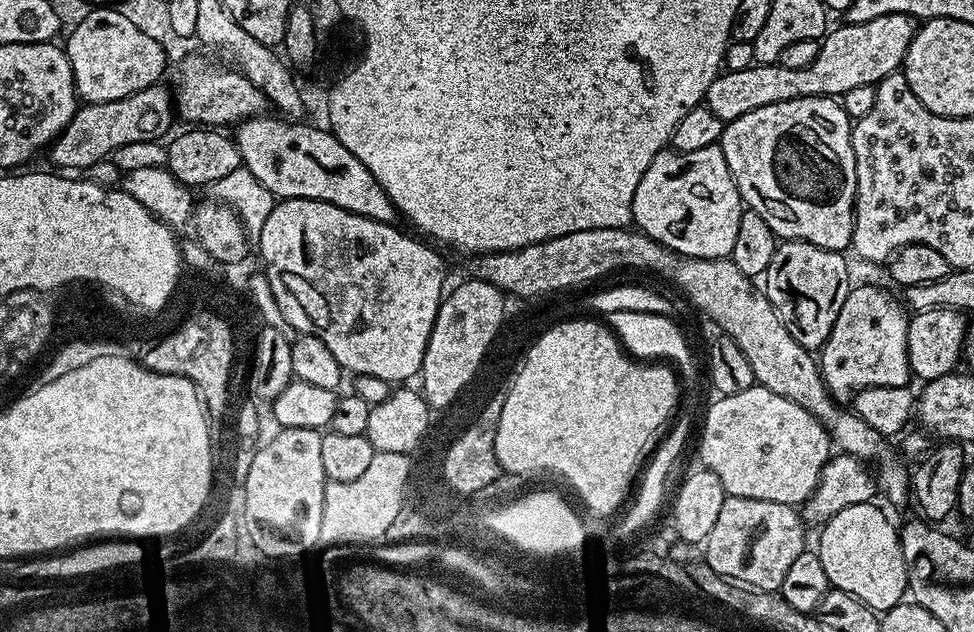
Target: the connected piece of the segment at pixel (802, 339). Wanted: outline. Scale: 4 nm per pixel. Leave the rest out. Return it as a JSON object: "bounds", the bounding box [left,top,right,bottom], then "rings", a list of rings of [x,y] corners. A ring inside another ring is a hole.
{"bounds":[764,240,850,348],"rings":[[[786,240],[777,243],[774,258],[770,258],[770,266],[764,271],[765,298],[774,306],[782,326],[790,330],[794,342],[803,348],[823,348],[830,330],[834,330],[834,322],[838,322],[838,310],[842,310],[842,302],[846,302],[850,291],[844,258],[844,252],[831,252],[805,240]]]}

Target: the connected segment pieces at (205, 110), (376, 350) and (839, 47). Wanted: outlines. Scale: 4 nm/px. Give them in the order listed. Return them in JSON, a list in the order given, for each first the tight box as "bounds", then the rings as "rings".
[{"bounds":[174,56,266,130],"rings":[[[188,56],[177,66],[174,108],[179,119],[181,116],[185,120],[185,125],[220,130],[225,127],[223,124],[236,126],[241,120],[248,120],[265,111],[266,101],[262,90],[258,90],[258,86],[254,86],[254,82],[250,82],[243,72],[228,68],[219,68],[204,56]]]},{"bounds":[258,199,445,382],"rings":[[[281,199],[279,202],[273,203],[270,218],[266,220],[266,226],[262,226],[258,243],[260,243],[260,256],[264,259],[262,268],[267,273],[270,288],[274,292],[274,298],[277,299],[281,316],[290,322],[291,326],[294,326],[296,332],[322,338],[322,342],[326,342],[330,354],[334,354],[334,358],[338,358],[340,367],[344,369],[345,373],[356,376],[370,374],[374,378],[382,378],[389,382],[408,382],[411,381],[408,379],[412,375],[415,377],[421,371],[421,357],[426,354],[427,342],[435,324],[436,312],[440,308],[442,293],[445,291],[444,264],[440,261],[439,254],[434,249],[419,244],[415,240],[417,237],[412,236],[399,232],[392,224],[383,224],[377,220],[354,214],[350,210],[342,210],[330,202]]]},{"bounds":[704,14,918,122],"rings":[[[882,14],[882,18],[870,18],[870,22],[857,24],[841,23],[840,28],[833,27],[820,41],[818,58],[810,62],[810,66],[802,66],[802,70],[790,70],[790,66],[779,64],[757,64],[744,70],[724,70],[710,82],[710,90],[706,90],[704,104],[718,118],[725,122],[734,118],[742,118],[742,114],[750,114],[750,110],[758,110],[758,106],[770,106],[774,102],[786,102],[799,96],[831,96],[842,98],[846,90],[854,90],[854,86],[879,84],[891,72],[903,65],[906,54],[910,50],[910,42],[916,37],[918,20],[906,14]]]}]

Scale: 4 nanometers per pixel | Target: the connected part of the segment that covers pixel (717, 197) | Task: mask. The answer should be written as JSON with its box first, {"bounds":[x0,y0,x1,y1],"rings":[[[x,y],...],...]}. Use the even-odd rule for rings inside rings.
{"bounds":[632,144,746,260],"rings":[[[719,144],[689,152],[660,152],[654,162],[646,166],[646,174],[642,174],[642,182],[638,182],[638,190],[634,190],[632,199],[632,219],[639,231],[659,244],[666,245],[671,252],[680,256],[693,256],[699,260],[722,260],[731,257],[734,241],[738,239],[738,222],[744,211],[746,205],[740,198],[740,191],[730,174],[730,166]]]}

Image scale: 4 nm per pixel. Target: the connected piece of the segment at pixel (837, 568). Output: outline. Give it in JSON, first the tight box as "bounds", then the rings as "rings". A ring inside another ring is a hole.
{"bounds":[818,502,908,614],"rings":[[[869,502],[846,506],[846,510],[838,510],[838,514],[824,521],[819,529],[818,555],[832,588],[850,594],[878,614],[883,614],[905,599],[908,571],[897,525],[892,525],[887,514],[874,505]]]}

